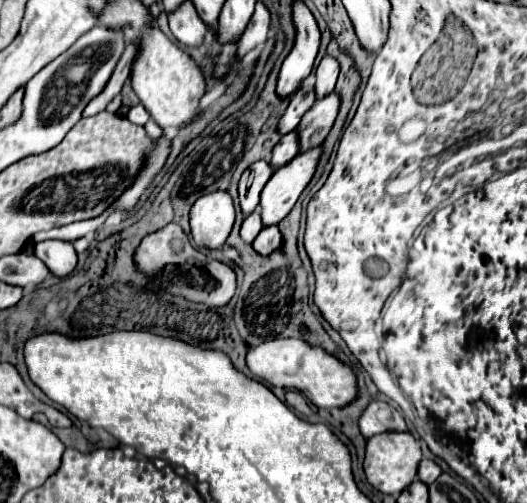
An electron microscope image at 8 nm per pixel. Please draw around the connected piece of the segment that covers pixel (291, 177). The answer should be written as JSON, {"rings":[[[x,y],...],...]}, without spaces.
{"rings":[[[323,143],[295,155],[295,159],[275,169],[273,177],[267,181],[261,193],[261,203],[259,203],[265,227],[277,225],[293,209],[305,185],[309,185],[309,181],[313,179],[321,155],[323,155]]]}

